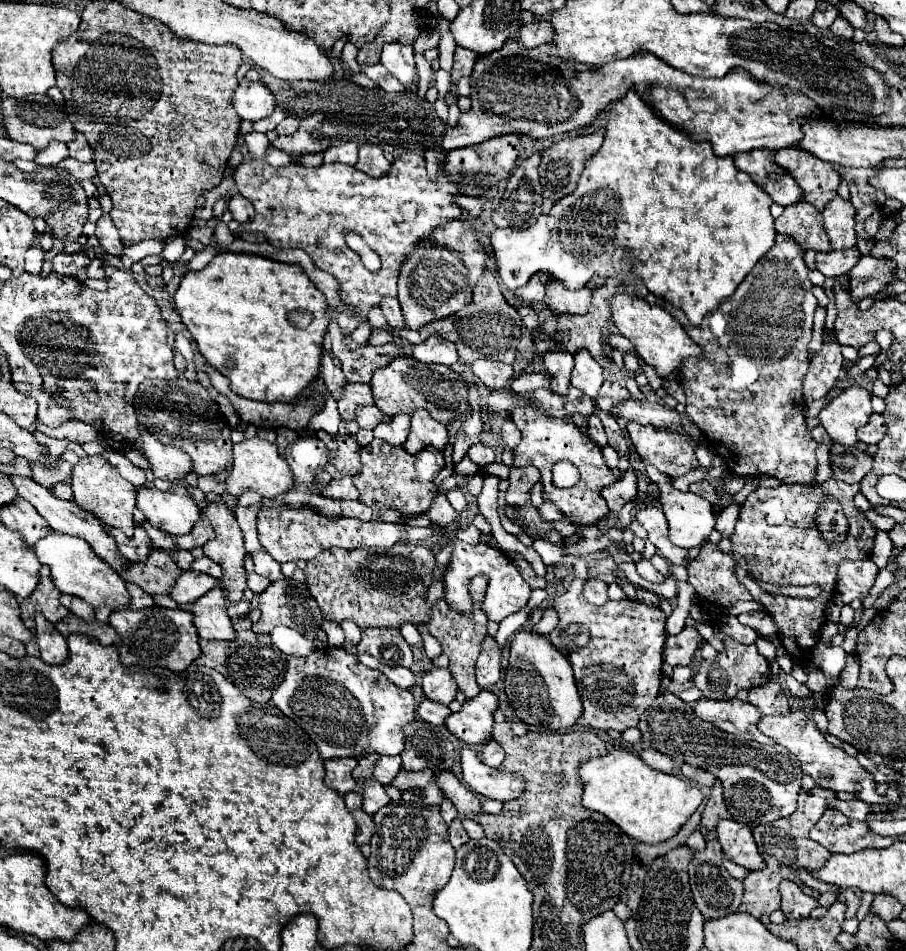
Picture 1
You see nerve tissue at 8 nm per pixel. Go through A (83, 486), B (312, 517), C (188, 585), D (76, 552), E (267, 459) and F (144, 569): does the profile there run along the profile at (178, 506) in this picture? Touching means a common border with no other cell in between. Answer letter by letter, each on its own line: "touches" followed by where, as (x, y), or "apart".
A: touches (135, 497)
B: apart
C: apart
D: apart
E: apart
F: apart

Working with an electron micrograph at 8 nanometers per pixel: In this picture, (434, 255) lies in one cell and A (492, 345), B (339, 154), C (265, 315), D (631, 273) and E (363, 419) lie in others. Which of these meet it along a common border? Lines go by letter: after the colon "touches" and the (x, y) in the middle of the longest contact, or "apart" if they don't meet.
A: touches (457, 311)
B: apart
C: apart
D: touches (492, 258)
E: apart

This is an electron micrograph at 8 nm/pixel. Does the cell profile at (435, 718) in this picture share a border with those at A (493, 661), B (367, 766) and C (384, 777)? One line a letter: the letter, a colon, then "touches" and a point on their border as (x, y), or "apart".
A: apart
B: apart
C: apart

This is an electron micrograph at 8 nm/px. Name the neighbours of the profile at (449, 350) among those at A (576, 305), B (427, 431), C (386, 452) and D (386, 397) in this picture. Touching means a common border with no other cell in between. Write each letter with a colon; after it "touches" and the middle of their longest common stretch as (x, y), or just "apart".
A: apart
B: apart
C: apart
D: touches (428, 363)

